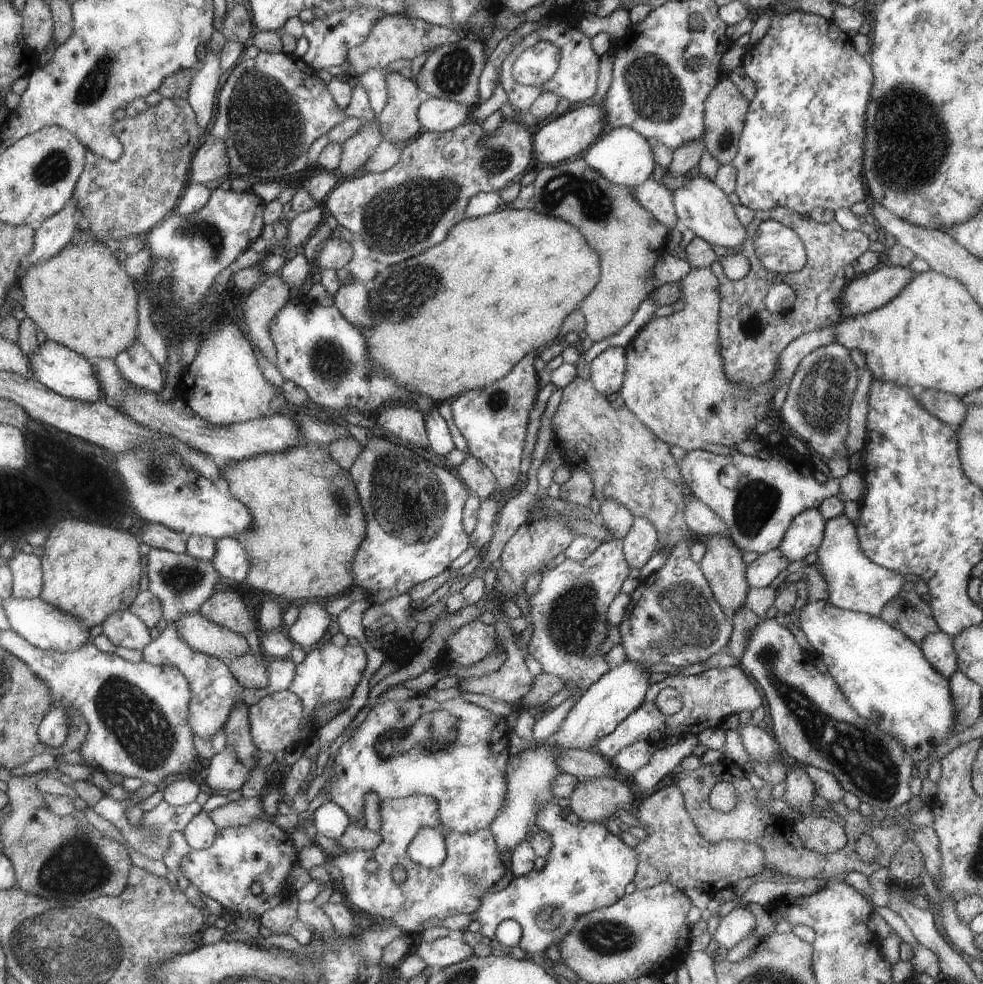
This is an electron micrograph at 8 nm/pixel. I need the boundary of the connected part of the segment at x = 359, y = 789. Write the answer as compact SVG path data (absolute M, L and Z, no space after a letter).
M416 695L403 701L384 700L376 703L368 712L360 730L347 742L342 744L335 756L334 770L338 774L336 782L328 793L326 801L336 803L343 808L351 821L362 827L365 821L362 816L364 794L376 792L380 802L384 799L401 799L412 795L433 796L440 809L442 828L422 827L416 832L416 838L408 844L409 857L423 867L432 868L442 864L446 858L445 830L464 833L475 833L486 829L497 818L501 808L505 807L508 794L506 760L508 754L508 731L511 731L504 718L484 710L475 703L464 702L455 697L444 702Z

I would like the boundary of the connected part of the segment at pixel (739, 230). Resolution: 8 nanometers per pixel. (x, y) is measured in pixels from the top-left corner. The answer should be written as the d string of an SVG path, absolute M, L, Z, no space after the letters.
M695 175L685 187L672 192L673 203L682 229L690 228L697 237L709 242L713 247L726 247L737 252L749 233L737 216L736 206L730 203L728 194L715 182L704 176Z

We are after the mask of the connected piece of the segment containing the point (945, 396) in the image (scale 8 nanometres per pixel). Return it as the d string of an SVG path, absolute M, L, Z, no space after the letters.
M924 389L921 395L914 396L918 402L934 414L947 425L957 428L966 418L967 405L962 402L958 395L937 391L934 389Z

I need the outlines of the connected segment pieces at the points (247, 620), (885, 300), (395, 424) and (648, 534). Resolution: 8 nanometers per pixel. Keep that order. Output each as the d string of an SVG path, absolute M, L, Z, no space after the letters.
M234 592L214 593L200 608L200 613L214 624L242 635L255 630L257 626L255 610L248 608Z
M883 262L872 272L856 276L841 294L843 318L854 320L856 315L866 315L888 304L917 274L908 267Z
M405 404L382 410L376 416L377 424L384 430L399 436L418 448L429 446L429 433L425 427L425 415L416 406Z
M642 517L633 519L630 532L624 540L624 553L629 567L640 570L660 551L657 543L659 534L651 521Z

